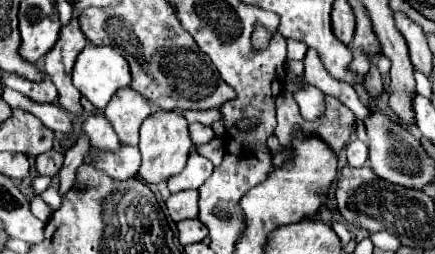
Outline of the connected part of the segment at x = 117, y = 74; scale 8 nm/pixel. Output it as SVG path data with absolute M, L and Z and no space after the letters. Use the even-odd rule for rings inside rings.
M87 44L87 48L81 50L81 54L77 56L75 68L73 68L73 86L97 108L103 110L107 106L107 102L111 100L111 96L119 90L129 86L131 82L131 72L129 72L129 64L127 60L113 48L109 46L95 46L95 44Z

